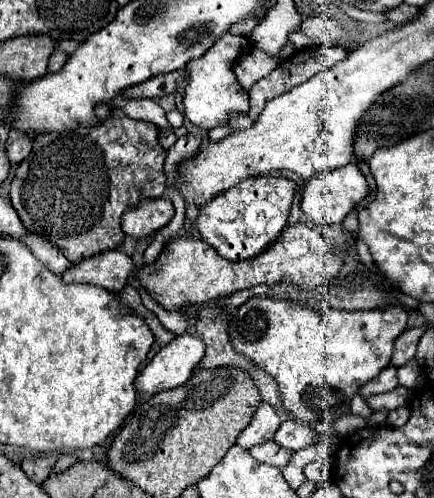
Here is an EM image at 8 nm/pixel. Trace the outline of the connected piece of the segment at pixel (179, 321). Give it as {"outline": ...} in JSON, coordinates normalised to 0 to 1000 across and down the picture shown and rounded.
{"outline":[[[325,580],[320,588],[325,588],[325,600],[329,600],[334,616],[339,616],[343,624],[353,624],[353,629],[362,633],[362,641],[366,641],[366,645],[389,661],[389,665],[399,665],[403,673],[422,673],[422,669],[426,669],[431,649],[426,649],[426,637],[417,633],[417,624],[403,624],[403,629],[380,624],[362,604],[353,604],[353,596],[339,592],[334,580]]]}

